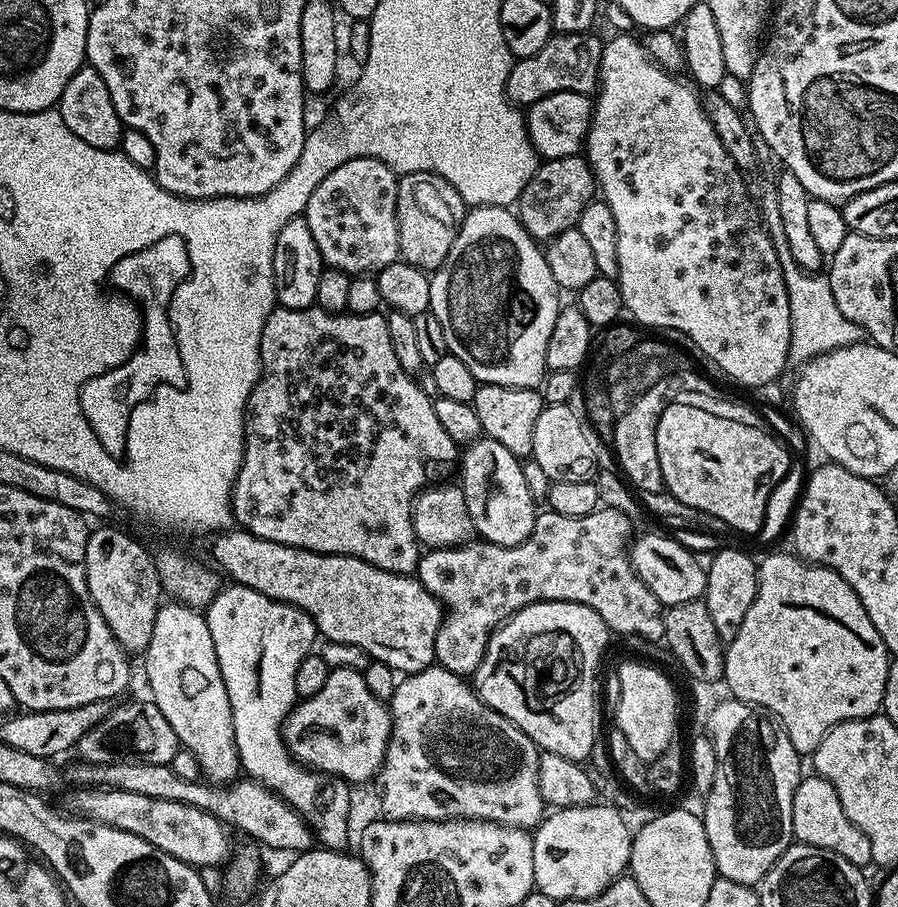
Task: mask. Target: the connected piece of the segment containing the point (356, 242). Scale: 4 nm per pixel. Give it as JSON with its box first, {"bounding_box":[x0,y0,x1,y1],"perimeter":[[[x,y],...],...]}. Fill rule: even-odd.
{"bounding_box":[303,156,398,278],"perimeter":[[[369,156],[342,162],[338,170],[326,174],[326,178],[318,182],[303,217],[327,267],[355,278],[381,272],[398,259],[397,183],[397,173]]]}

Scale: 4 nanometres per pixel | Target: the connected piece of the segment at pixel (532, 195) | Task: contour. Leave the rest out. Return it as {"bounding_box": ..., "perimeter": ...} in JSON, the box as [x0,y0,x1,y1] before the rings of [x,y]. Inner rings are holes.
{"bounding_box":[514,155,597,242],"perimeter":[[[583,155],[567,156],[544,160],[537,167],[536,173],[526,182],[520,199],[514,205],[519,227],[523,228],[533,241],[547,242],[555,236],[579,225],[580,215],[597,195],[596,179]]]}

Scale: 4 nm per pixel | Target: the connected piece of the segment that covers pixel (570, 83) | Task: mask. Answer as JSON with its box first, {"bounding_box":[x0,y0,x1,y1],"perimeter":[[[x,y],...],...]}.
{"bounding_box":[504,34,602,106],"perimeter":[[[556,34],[546,42],[546,46],[542,46],[542,50],[538,50],[538,54],[519,57],[513,63],[504,87],[508,103],[513,106],[527,106],[555,92],[595,93],[600,74],[602,40],[592,35]]]}

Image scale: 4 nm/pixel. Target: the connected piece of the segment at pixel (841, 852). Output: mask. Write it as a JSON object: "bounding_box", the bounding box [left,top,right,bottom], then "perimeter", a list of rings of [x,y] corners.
{"bounding_box":[792,775,872,870],"perimeter":[[[805,775],[794,790],[792,835],[799,843],[830,850],[861,870],[872,864],[870,838],[866,838],[866,834],[862,834],[862,830],[846,818],[846,810],[842,810],[842,802],[838,802],[838,790],[834,790],[834,786],[821,776]]]}

